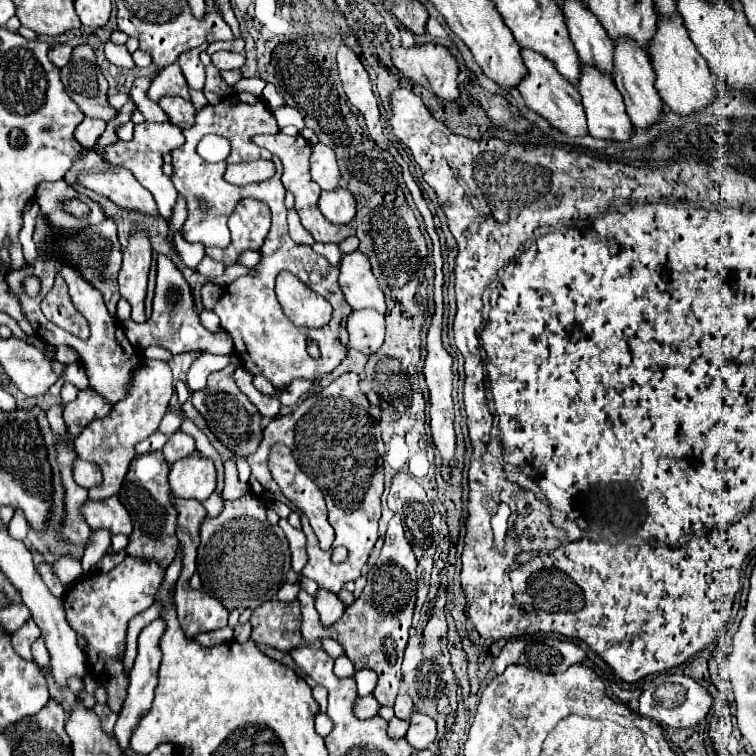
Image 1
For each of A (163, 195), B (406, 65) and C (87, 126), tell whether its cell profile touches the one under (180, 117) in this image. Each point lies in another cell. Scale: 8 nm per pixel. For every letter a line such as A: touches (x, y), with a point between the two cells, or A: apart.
A: touches (175, 124)
B: apart
C: apart

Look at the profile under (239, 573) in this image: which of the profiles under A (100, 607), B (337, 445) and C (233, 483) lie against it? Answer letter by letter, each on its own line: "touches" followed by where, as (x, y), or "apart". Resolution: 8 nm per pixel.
A: apart
B: touches (257, 498)
C: touches (237, 499)

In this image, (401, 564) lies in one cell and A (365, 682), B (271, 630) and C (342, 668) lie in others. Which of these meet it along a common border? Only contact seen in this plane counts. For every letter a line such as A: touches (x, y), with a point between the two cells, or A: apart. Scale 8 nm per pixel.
A: touches (374, 672)
B: touches (301, 621)
C: touches (350, 660)

